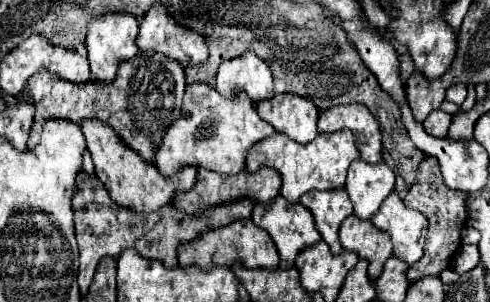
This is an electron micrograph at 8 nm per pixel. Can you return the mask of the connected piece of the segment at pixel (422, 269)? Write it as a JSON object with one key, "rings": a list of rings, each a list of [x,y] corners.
{"rings":[[[430,156],[424,158],[424,162],[418,168],[414,186],[404,196],[404,204],[408,208],[420,210],[428,218],[428,222],[430,222],[428,224],[428,236],[426,236],[424,256],[422,256],[422,260],[414,262],[408,268],[408,280],[410,282],[418,280],[422,276],[438,276],[440,270],[444,270],[444,268],[450,266],[450,260],[452,260],[454,252],[460,248],[460,240],[462,240],[460,234],[462,234],[464,224],[466,224],[466,196],[468,194],[450,190],[444,184],[444,178],[440,174],[440,166],[438,166],[436,158],[430,158]]]}

